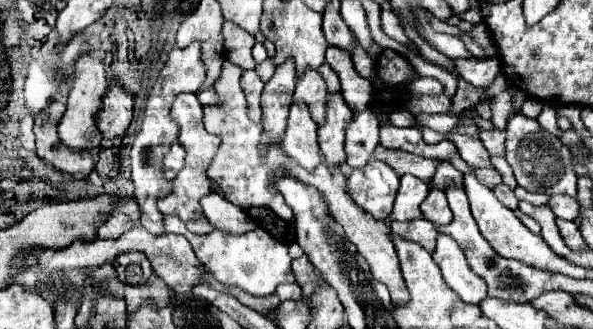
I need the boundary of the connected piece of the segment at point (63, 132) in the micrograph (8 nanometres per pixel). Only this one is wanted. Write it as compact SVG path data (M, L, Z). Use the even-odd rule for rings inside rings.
M89 53L81 55L75 63L75 81L73 81L71 91L69 91L67 111L65 111L65 115L59 123L59 137L67 147L71 147L75 151L99 147L101 133L95 125L95 115L99 111L99 103L101 103L101 97L105 95L107 87L109 87L109 83L107 83L107 77L105 77L103 63L99 59L95 59L93 55L89 55Z

